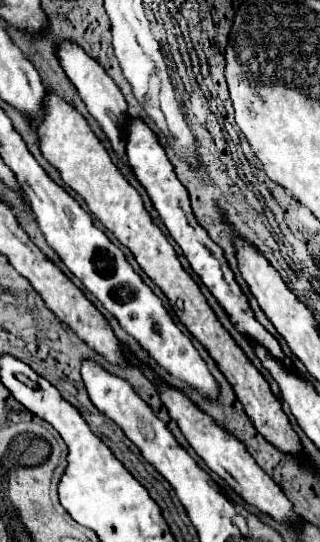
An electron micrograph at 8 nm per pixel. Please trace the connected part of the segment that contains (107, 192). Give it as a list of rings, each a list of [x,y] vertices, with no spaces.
[[[53,93],[47,95],[45,109],[47,109],[45,119],[35,125],[45,159],[53,167],[57,167],[65,185],[69,185],[77,195],[85,199],[89,211],[119,239],[119,243],[123,243],[135,255],[139,267],[165,293],[173,313],[191,331],[191,335],[209,351],[219,371],[233,385],[235,395],[243,403],[245,413],[251,417],[255,429],[259,429],[259,433],[263,433],[263,437],[267,437],[267,441],[271,441],[271,445],[275,445],[281,453],[297,457],[303,451],[303,445],[299,441],[299,435],[293,431],[287,415],[283,413],[279,399],[271,393],[269,383],[259,373],[259,369],[251,365],[251,361],[245,357],[241,347],[231,339],[231,335],[217,321],[213,309],[207,305],[207,299],[199,291],[197,283],[181,267],[175,249],[165,239],[161,229],[151,221],[139,193],[119,173],[115,163],[109,159],[109,153],[101,145],[101,141],[89,129],[83,115]]]

